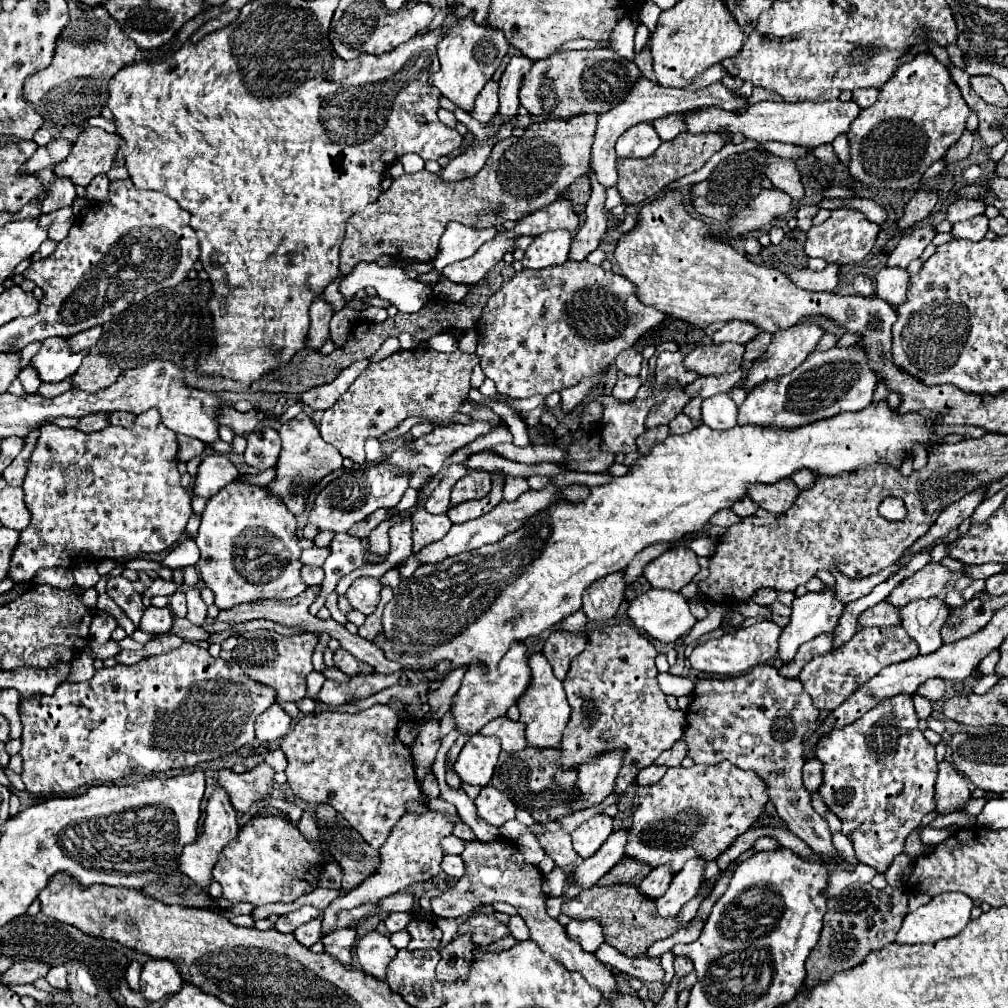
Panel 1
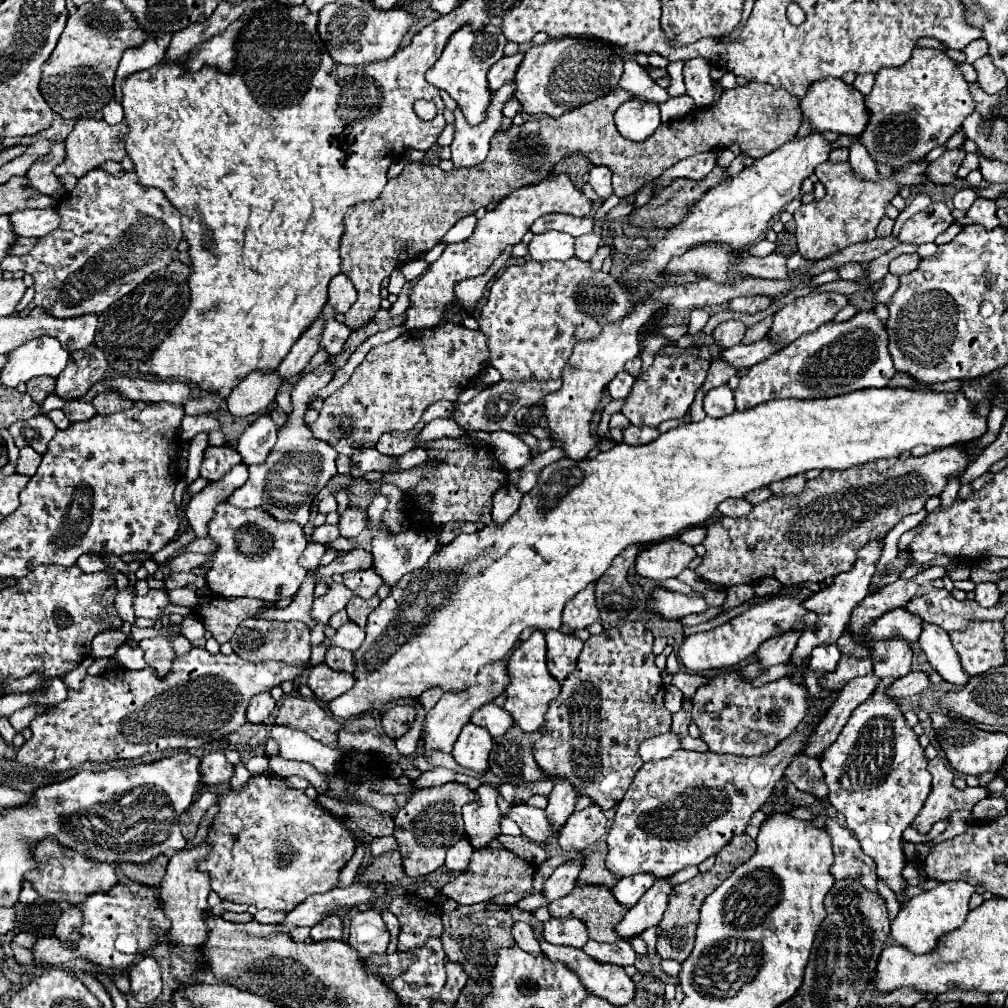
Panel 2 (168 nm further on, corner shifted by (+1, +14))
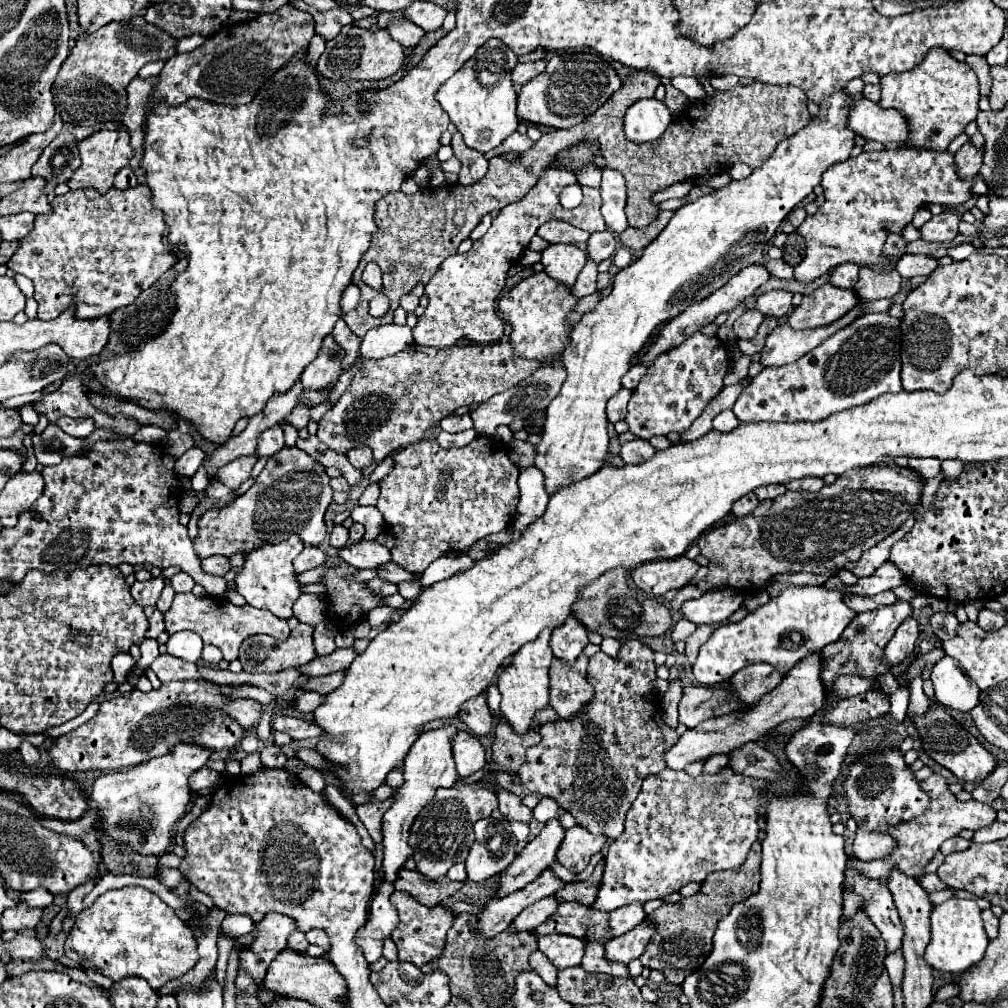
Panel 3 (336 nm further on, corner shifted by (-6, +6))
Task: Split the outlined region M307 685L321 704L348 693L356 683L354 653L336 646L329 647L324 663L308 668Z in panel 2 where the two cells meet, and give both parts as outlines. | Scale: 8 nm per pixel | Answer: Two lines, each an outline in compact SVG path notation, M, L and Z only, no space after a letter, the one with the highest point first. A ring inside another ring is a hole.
M336 646L329 647L325 654L324 663L334 670L348 671L354 673L356 670L356 660L354 653Z
M323 663L308 668L307 685L321 704L327 704L348 693L356 683L352 672L334 670Z

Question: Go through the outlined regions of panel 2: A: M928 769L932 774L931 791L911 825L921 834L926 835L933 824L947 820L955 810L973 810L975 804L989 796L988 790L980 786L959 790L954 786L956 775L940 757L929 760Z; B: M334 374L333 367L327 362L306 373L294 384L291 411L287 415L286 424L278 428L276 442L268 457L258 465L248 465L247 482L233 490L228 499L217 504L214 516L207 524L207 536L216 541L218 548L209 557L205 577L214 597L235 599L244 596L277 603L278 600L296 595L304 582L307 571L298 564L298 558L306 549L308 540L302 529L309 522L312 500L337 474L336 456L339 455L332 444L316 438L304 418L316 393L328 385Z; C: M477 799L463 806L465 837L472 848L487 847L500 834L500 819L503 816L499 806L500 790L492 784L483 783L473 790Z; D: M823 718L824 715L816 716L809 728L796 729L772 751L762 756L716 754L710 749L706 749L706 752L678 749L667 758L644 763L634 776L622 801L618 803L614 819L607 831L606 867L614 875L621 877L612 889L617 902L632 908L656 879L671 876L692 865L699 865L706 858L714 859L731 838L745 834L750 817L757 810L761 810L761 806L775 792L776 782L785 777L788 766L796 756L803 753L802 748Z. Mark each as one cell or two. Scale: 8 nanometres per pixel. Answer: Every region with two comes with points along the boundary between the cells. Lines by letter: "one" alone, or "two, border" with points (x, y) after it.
A: one
B: two, border (228, 499), (230, 503), (243, 508), (261, 505), (277, 520), (293, 520), (303, 526)
C: one
D: two, border (621, 877), (633, 873), (650, 872), (656, 878)

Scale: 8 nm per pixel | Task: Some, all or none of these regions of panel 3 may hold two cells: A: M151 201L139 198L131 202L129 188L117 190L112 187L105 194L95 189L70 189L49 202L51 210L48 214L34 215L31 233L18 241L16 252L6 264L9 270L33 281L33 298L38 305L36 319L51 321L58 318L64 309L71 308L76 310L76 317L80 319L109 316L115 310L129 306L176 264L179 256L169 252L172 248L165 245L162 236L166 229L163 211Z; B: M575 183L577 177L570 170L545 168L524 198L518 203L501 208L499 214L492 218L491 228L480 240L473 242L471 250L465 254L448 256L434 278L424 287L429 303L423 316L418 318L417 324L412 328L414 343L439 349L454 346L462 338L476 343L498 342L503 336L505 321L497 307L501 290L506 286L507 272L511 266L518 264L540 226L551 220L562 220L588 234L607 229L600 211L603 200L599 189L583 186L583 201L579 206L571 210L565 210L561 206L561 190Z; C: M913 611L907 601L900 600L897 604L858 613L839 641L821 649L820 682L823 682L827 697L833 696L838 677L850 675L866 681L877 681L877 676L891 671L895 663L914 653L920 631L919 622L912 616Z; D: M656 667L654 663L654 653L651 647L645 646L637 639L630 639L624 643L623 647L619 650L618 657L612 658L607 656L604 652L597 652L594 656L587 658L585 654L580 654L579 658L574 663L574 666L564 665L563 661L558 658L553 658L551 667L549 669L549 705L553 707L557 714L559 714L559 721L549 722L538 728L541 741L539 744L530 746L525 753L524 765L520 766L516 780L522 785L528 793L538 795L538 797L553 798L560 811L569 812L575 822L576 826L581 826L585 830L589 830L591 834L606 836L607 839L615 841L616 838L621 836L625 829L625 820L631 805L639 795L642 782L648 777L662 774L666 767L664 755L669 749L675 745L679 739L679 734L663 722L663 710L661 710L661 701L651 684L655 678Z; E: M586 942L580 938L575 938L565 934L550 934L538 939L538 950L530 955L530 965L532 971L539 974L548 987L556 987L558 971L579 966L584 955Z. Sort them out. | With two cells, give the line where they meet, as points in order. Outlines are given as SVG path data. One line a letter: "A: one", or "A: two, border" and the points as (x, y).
A: one
B: one
C: two, border (911, 616), (907, 617), (896, 628), (883, 651), (884, 658), (892, 666)
D: two, border (588, 658), (586, 677), (594, 689), (593, 697), (576, 716), (569, 720), (559, 719)
E: two, border (538, 949), (547, 960), (557, 971)

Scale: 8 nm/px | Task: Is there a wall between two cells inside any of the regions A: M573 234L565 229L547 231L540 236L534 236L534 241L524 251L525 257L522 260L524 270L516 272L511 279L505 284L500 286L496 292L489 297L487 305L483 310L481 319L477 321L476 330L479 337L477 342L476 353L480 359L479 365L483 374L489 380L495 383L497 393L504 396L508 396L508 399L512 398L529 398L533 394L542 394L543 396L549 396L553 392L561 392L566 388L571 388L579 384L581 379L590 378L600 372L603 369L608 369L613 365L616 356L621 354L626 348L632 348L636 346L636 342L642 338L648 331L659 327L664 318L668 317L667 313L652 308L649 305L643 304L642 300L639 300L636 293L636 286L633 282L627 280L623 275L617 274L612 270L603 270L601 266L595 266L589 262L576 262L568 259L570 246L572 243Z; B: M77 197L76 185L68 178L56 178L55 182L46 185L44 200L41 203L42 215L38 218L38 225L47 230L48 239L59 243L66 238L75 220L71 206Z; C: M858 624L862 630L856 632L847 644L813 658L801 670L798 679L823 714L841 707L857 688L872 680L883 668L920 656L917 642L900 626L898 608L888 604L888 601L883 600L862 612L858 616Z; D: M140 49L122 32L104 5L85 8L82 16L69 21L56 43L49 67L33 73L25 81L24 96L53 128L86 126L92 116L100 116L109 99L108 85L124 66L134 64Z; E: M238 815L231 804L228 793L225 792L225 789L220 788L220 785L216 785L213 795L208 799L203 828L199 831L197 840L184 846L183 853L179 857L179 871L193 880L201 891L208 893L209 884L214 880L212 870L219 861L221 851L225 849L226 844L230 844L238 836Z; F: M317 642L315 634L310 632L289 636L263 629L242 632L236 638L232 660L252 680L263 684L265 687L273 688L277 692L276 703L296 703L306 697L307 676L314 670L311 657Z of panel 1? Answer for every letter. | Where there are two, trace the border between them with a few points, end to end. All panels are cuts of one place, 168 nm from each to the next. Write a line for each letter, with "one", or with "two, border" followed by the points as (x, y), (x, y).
A: two, border (567, 258), (562, 264), (558, 265), (539, 269), (525, 268)
B: two, border (70, 207), (60, 207), (42, 214)
C: two, border (899, 625), (868, 626), (862, 628)
D: one
E: one
F: one

